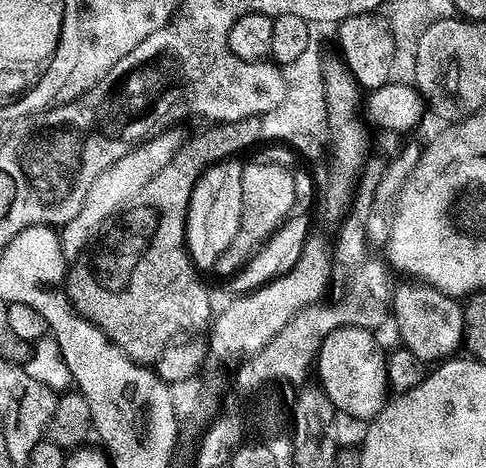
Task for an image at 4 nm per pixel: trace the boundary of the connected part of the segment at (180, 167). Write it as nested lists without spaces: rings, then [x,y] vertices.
[[[252,115],[239,121],[213,123],[194,139],[186,138],[175,157],[171,157],[171,161],[167,161],[167,165],[163,165],[147,185],[143,185],[139,197],[130,201],[129,206],[102,230],[78,259],[72,260],[67,271],[67,290],[73,308],[83,318],[90,319],[115,346],[126,351],[137,363],[152,364],[170,343],[182,337],[196,336],[210,326],[215,306],[201,280],[202,272],[193,264],[186,247],[189,202],[192,190],[205,170],[217,162],[240,156],[240,151],[262,142],[260,123],[261,116]]]

